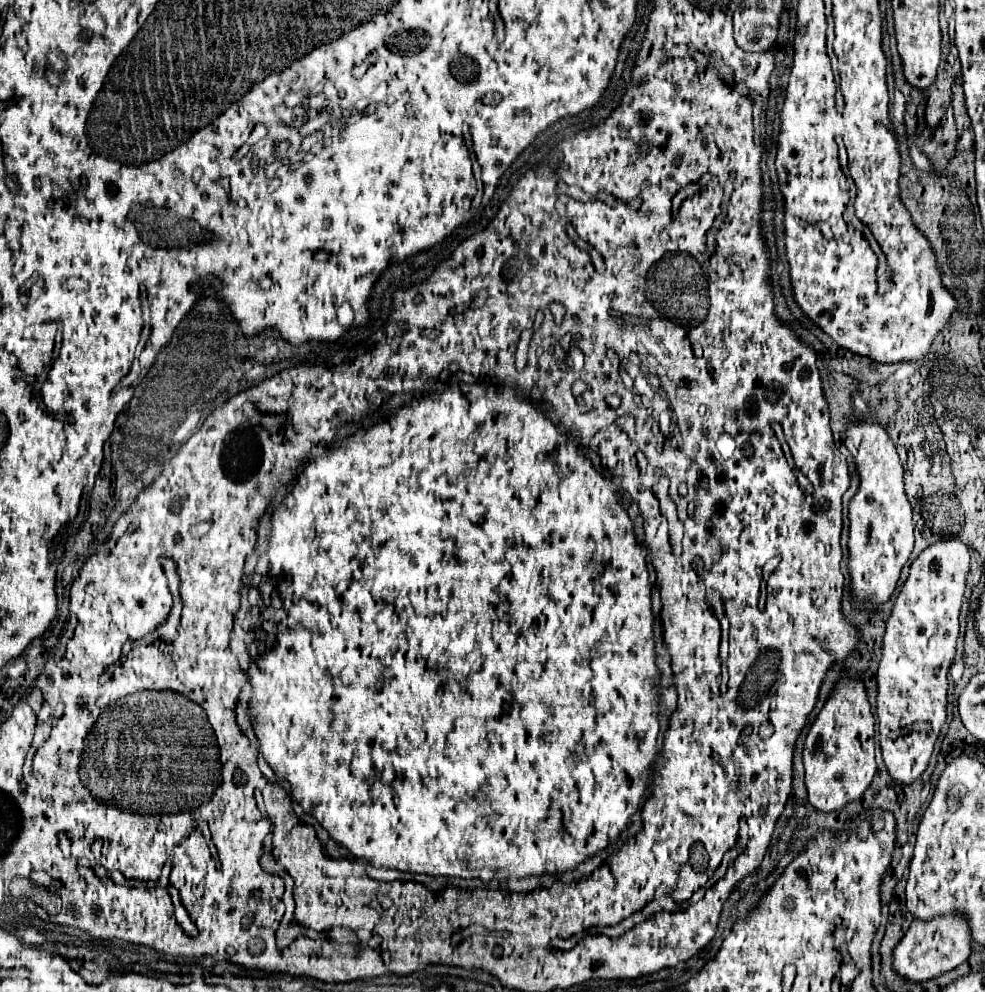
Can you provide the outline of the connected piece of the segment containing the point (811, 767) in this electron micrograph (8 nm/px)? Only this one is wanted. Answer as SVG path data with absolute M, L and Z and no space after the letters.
M843 676L835 692L817 714L803 750L805 786L809 802L821 812L833 812L857 800L871 784L875 766L875 728L873 714L867 702L867 692L861 678Z

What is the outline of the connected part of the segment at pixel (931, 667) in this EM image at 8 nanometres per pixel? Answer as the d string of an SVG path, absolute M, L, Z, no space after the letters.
M951 538L951 540L939 540L931 546L927 546L911 564L911 570L909 570L909 576L905 580L905 584L901 586L899 594L897 594L897 600L895 600L895 606L891 610L891 616L887 620L887 630L885 630L885 640L883 640L883 658L879 662L879 670L877 670L877 684L879 684L879 696L877 696L876 714L879 722L880 733L880 746L883 750L883 760L885 760L885 766L887 766L887 772L891 774L891 778L895 778L897 782L901 784L911 784L913 780L917 780L923 770L927 768L927 762L929 762L929 756L933 752L933 746L935 746L935 740L939 736L939 730L941 726L945 724L947 718L947 670L953 662L953 656L955 656L955 642L957 642L957 636L959 636L959 612L961 612L961 600L963 600L963 590L965 590L965 576L969 572L969 552L967 552L967 546L959 540L959 538Z

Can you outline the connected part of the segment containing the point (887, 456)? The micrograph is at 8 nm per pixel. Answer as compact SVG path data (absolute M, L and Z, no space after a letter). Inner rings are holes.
M863 422L863 424L851 424L847 428L847 450L855 458L855 466L859 470L861 486L857 494L853 496L849 504L849 574L851 574L851 588L853 596L867 602L867 604L883 604L891 598L895 584L899 580L899 574L903 570L903 564L907 562L911 550L913 550L913 508L905 496L903 490L903 468L897 456L897 450L893 442L889 440L885 428Z

